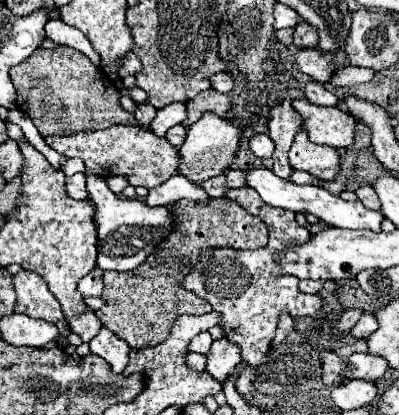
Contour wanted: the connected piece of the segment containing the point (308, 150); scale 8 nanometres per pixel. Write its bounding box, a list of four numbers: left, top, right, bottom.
[288,131,340,181]

